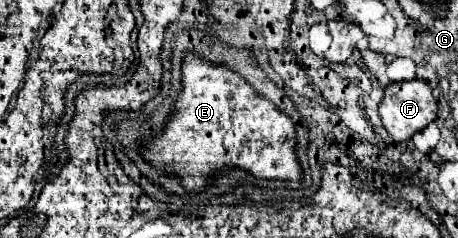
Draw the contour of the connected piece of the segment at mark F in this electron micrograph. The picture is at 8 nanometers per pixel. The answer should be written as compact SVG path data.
M421 79L391 83L385 89L385 97L379 105L379 115L381 115L383 127L389 131L389 135L395 141L407 141L417 131L423 131L423 127L427 127L429 123L433 123L437 119L437 101L433 97L431 87L427 87L427 83Z

